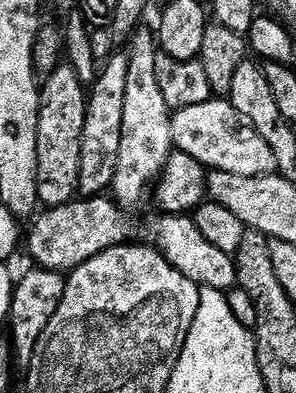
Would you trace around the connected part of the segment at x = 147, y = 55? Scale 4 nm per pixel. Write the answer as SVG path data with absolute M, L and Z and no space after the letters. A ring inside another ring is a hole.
M142 28L129 39L129 46L130 63L128 64L128 82L124 92L121 151L118 153L118 167L114 172L112 185L113 201L127 212L133 211L133 206L140 205L145 194L147 197L148 187L157 179L162 165L172 153L168 108L164 104L164 98L160 96L159 89L155 86L155 39L151 31L149 34ZM146 185L148 185L147 190Z

